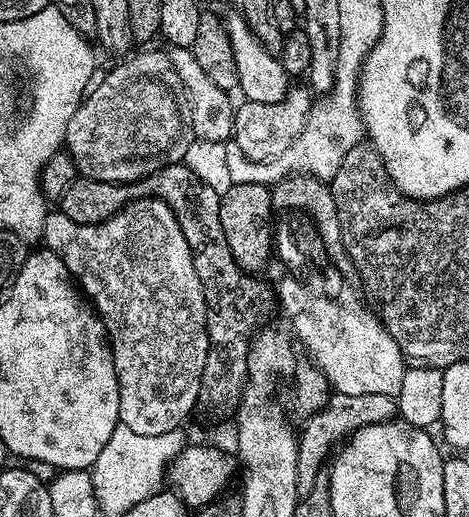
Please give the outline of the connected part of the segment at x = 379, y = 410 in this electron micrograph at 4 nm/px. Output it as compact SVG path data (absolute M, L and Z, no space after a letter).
M336 392L329 399L326 407L309 419L312 421L305 426L304 432L302 428L299 433L296 445L298 450L298 466L296 467L297 493L303 494L312 489L318 474L325 471L326 465L329 463L337 445L347 441L355 432L362 430L366 426L385 424L388 420L397 419L397 416L397 401L386 394L342 394Z

